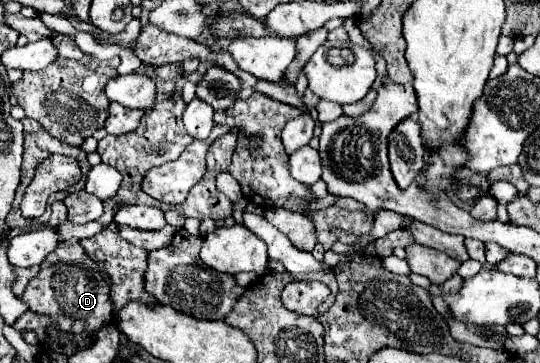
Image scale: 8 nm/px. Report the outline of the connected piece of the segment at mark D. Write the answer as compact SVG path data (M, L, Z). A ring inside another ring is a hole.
M70 239L60 243L40 265L40 273L28 283L22 301L30 311L52 315L56 325L64 331L96 333L112 321L114 303L110 299L108 281L108 275L104 277L104 273L96 269L94 261L84 253L80 241Z

